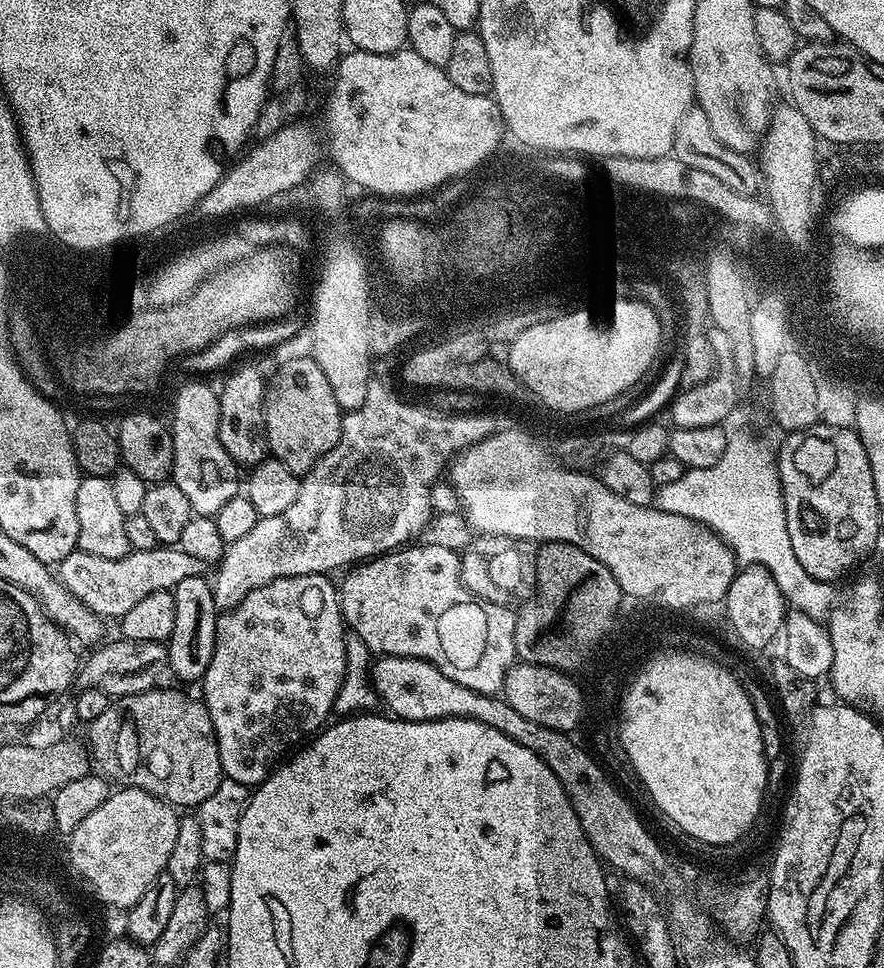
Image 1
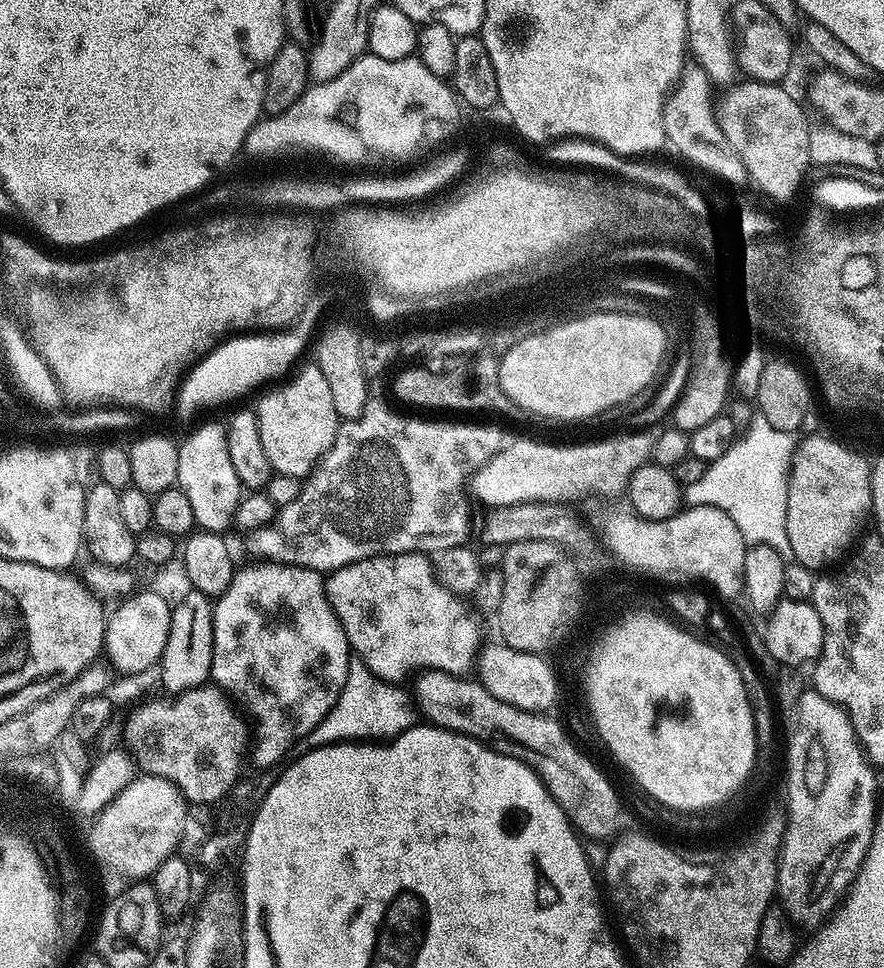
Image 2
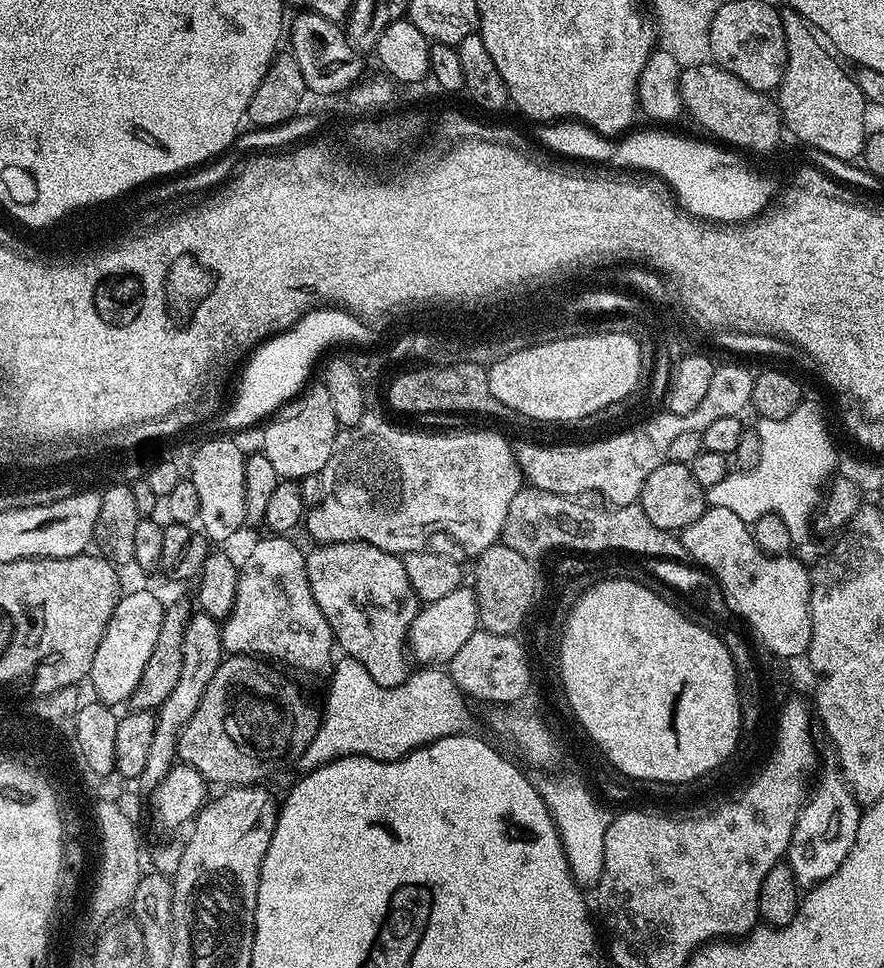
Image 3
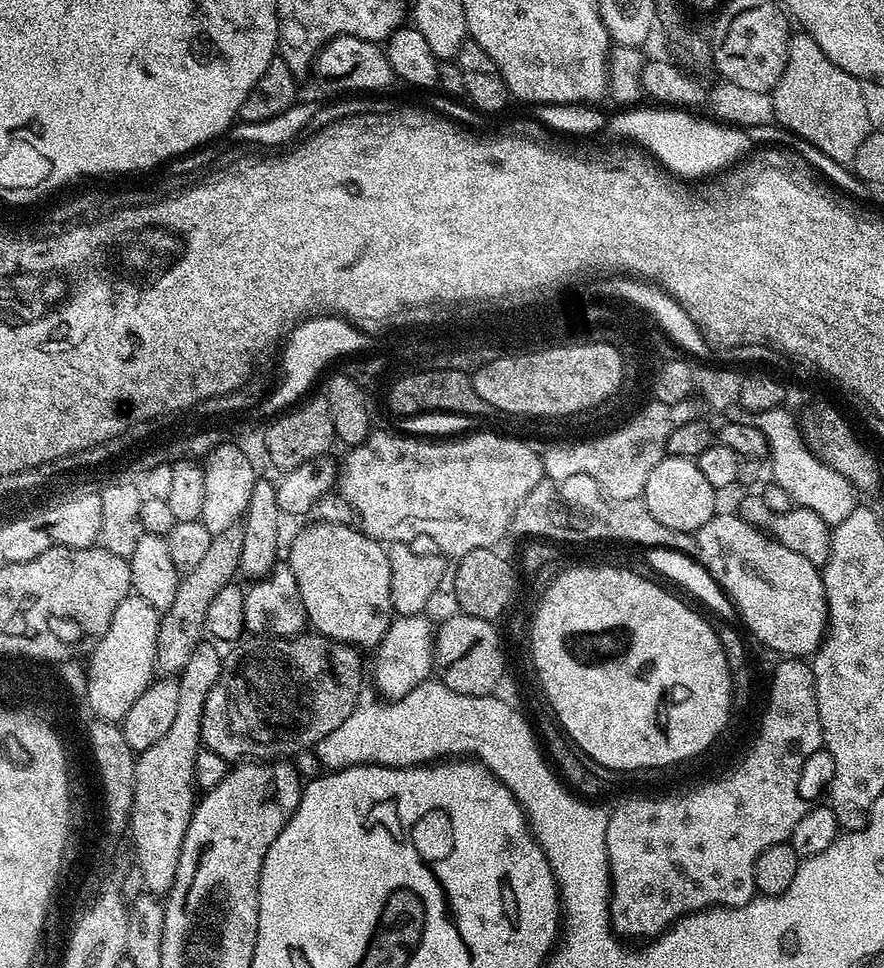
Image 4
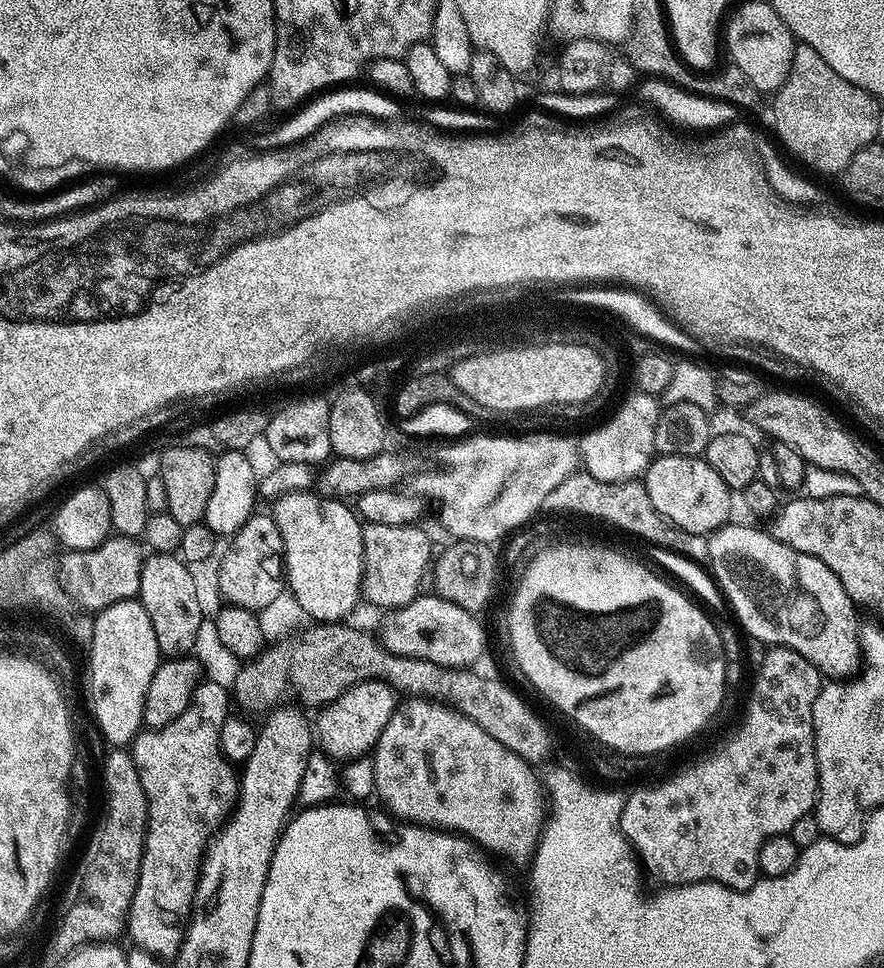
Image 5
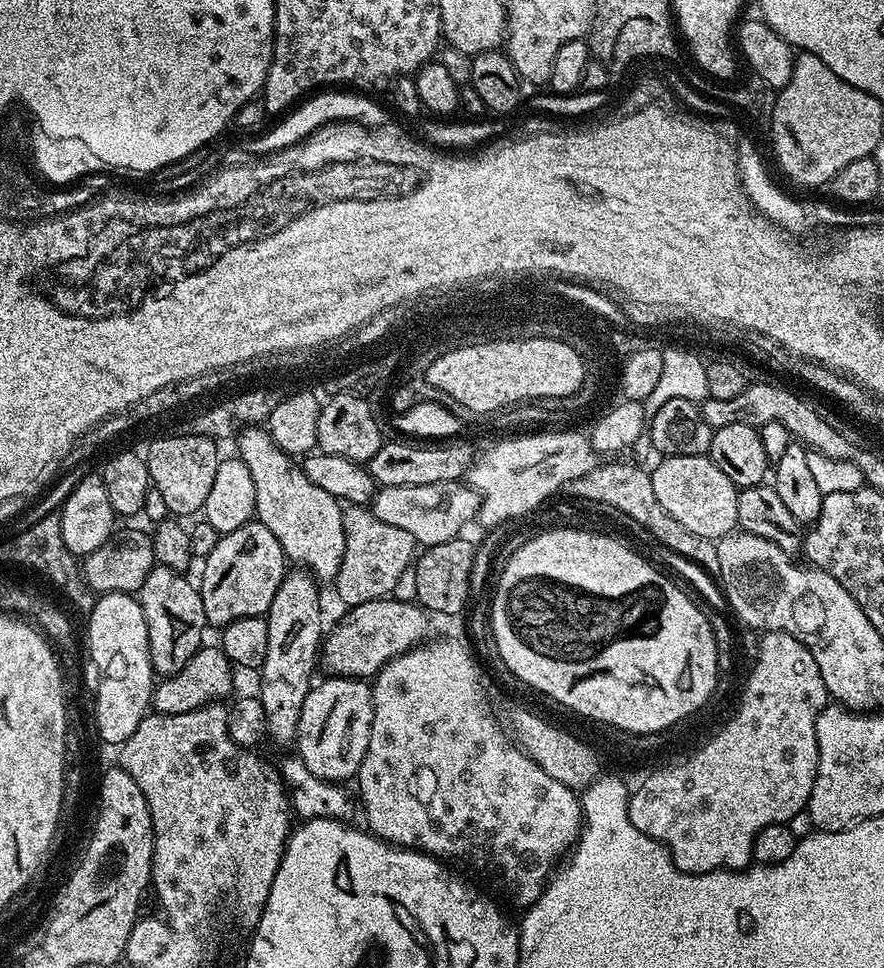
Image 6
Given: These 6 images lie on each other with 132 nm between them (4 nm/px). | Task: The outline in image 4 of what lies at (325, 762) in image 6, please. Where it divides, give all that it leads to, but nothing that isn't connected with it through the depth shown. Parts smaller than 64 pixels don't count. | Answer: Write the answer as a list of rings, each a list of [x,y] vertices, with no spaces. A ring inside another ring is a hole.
[[[427,615],[418,616],[396,616],[392,625],[386,630],[382,642],[376,645],[374,655],[376,661],[370,664],[370,680],[373,680],[375,691],[379,693],[385,701],[400,700],[410,690],[414,690],[418,685],[425,683],[433,675],[434,665],[432,663],[432,645],[434,643],[434,624],[427,620]]]

